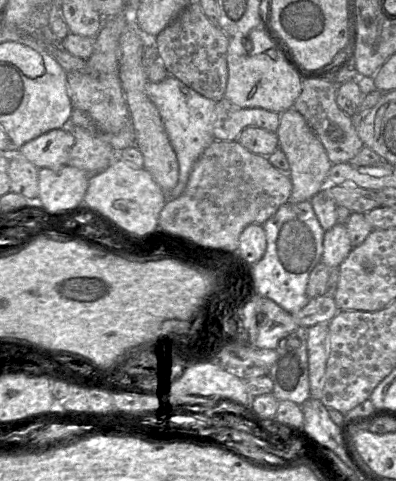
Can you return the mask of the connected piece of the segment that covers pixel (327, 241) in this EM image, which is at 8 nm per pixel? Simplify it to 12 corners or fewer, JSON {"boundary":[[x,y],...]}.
{"boundary":[[346,224],[324,233],[321,262],[338,268],[351,250]]}

